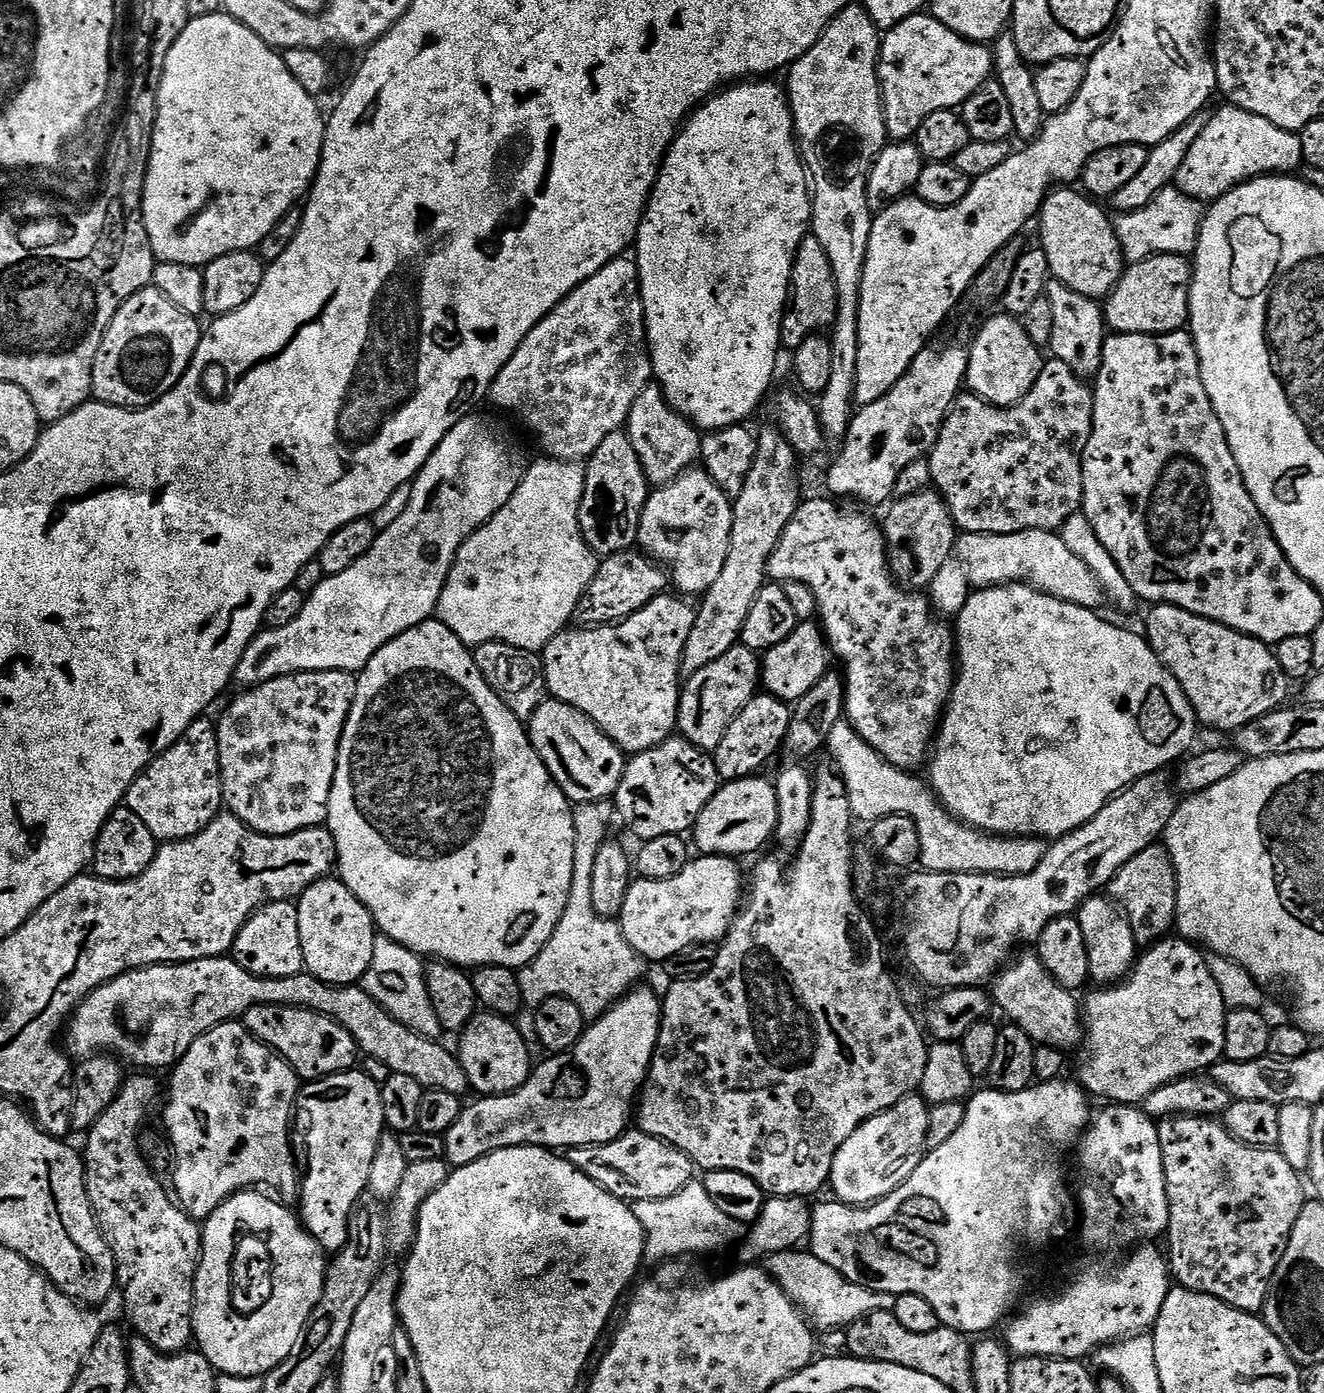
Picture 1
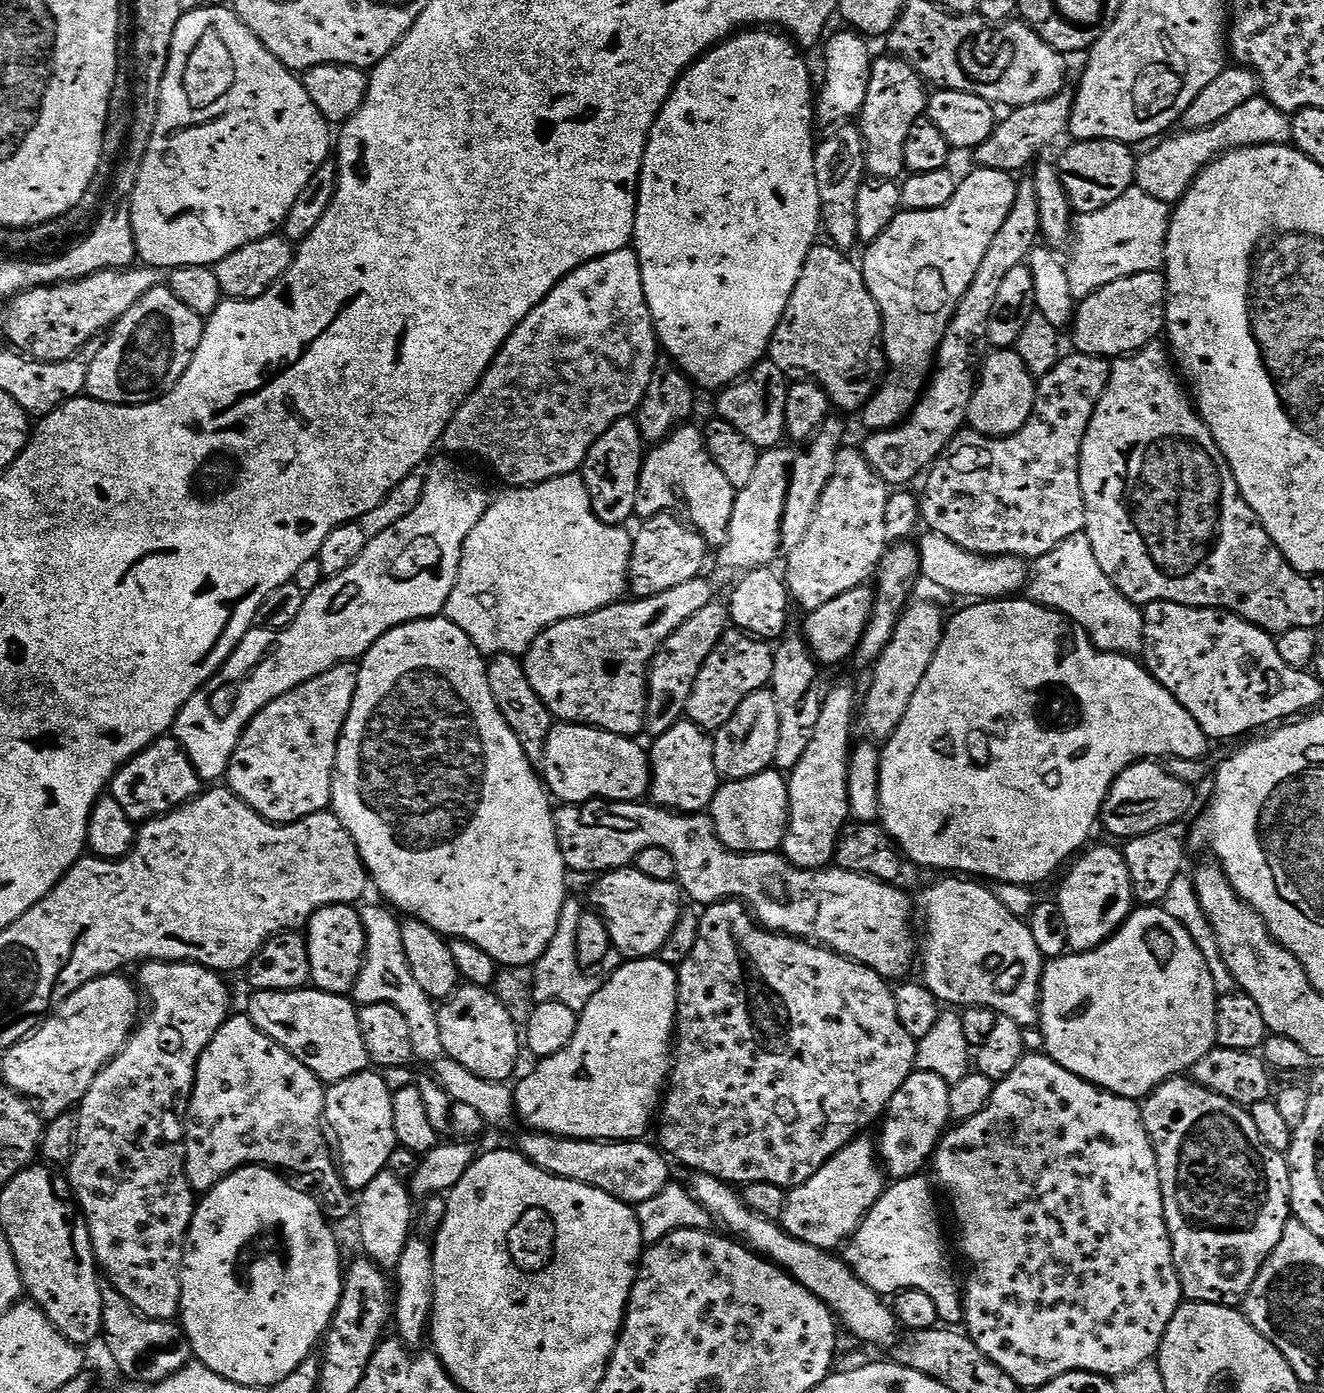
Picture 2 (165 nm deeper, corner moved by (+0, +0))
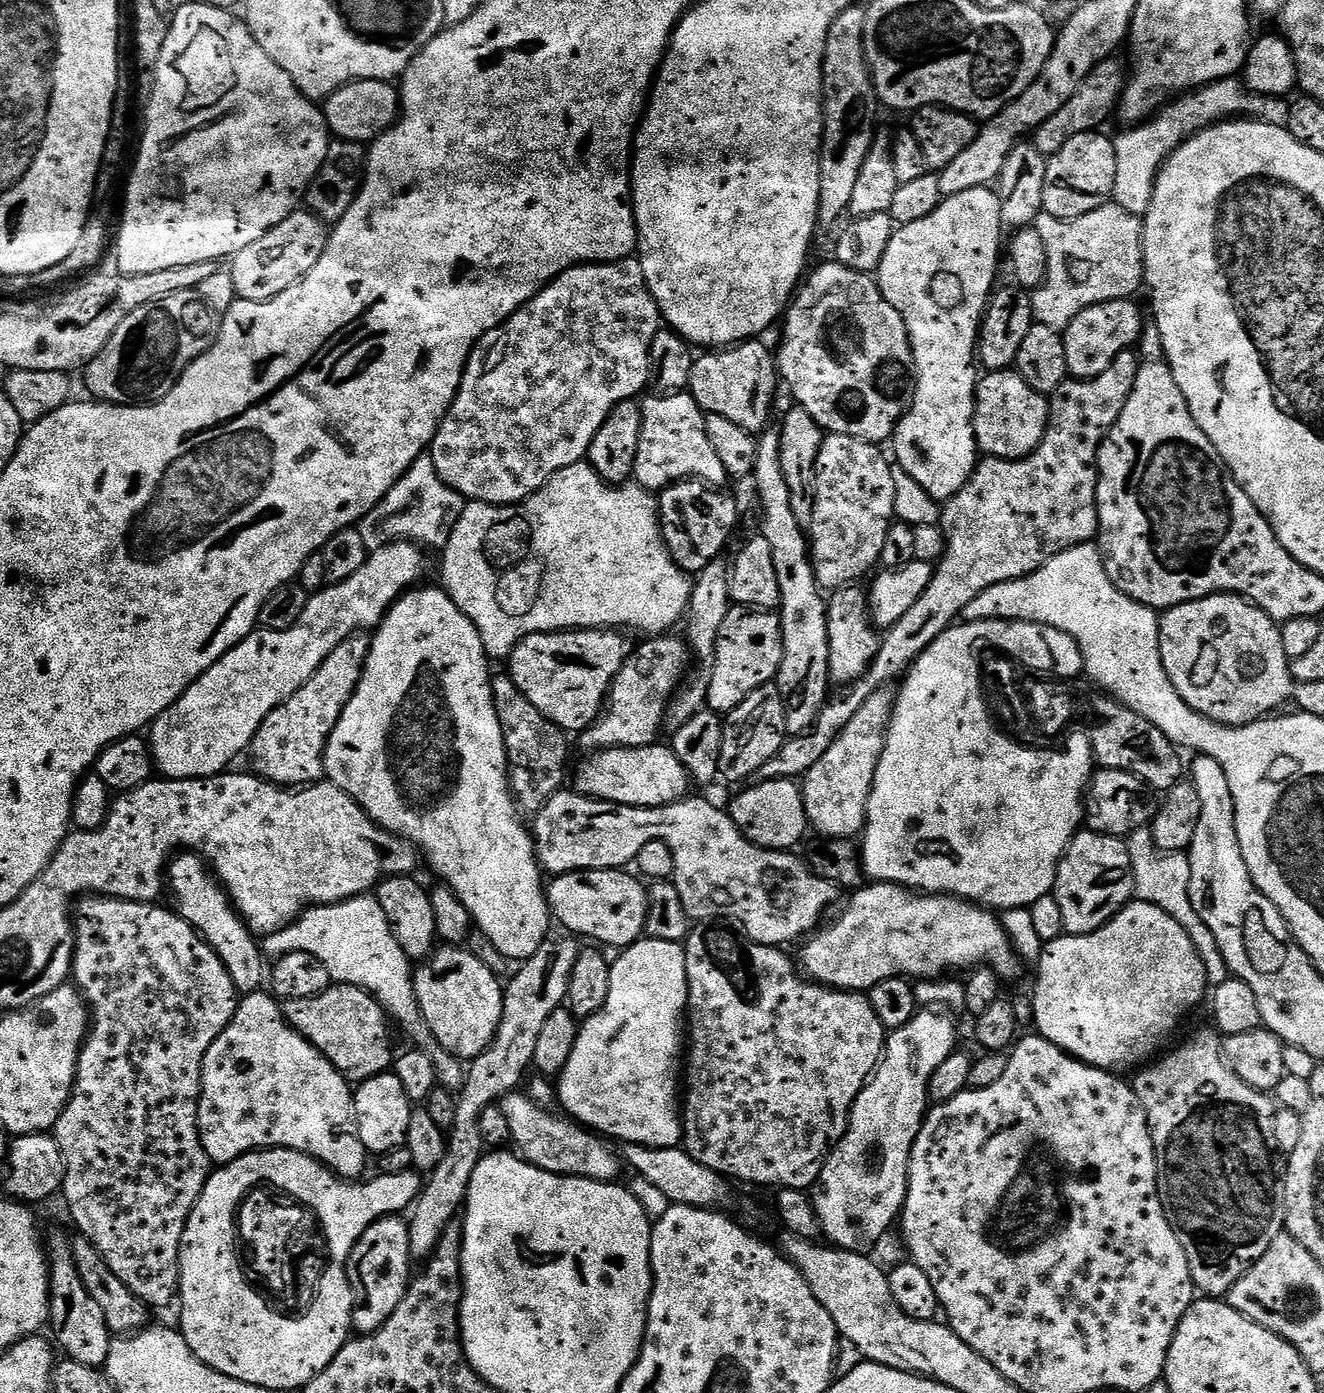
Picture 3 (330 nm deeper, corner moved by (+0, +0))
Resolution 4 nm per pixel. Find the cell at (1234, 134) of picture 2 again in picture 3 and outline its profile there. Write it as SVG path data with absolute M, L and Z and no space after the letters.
M1239 79L1217 80L1169 101L1150 119L1133 125L1132 130L1113 139L1117 159L1113 201L1128 213L1143 217L1153 198L1157 174L1174 149L1183 144L1195 132L1227 118L1259 118L1267 124L1287 125L1289 101L1279 96L1263 96L1251 92Z

